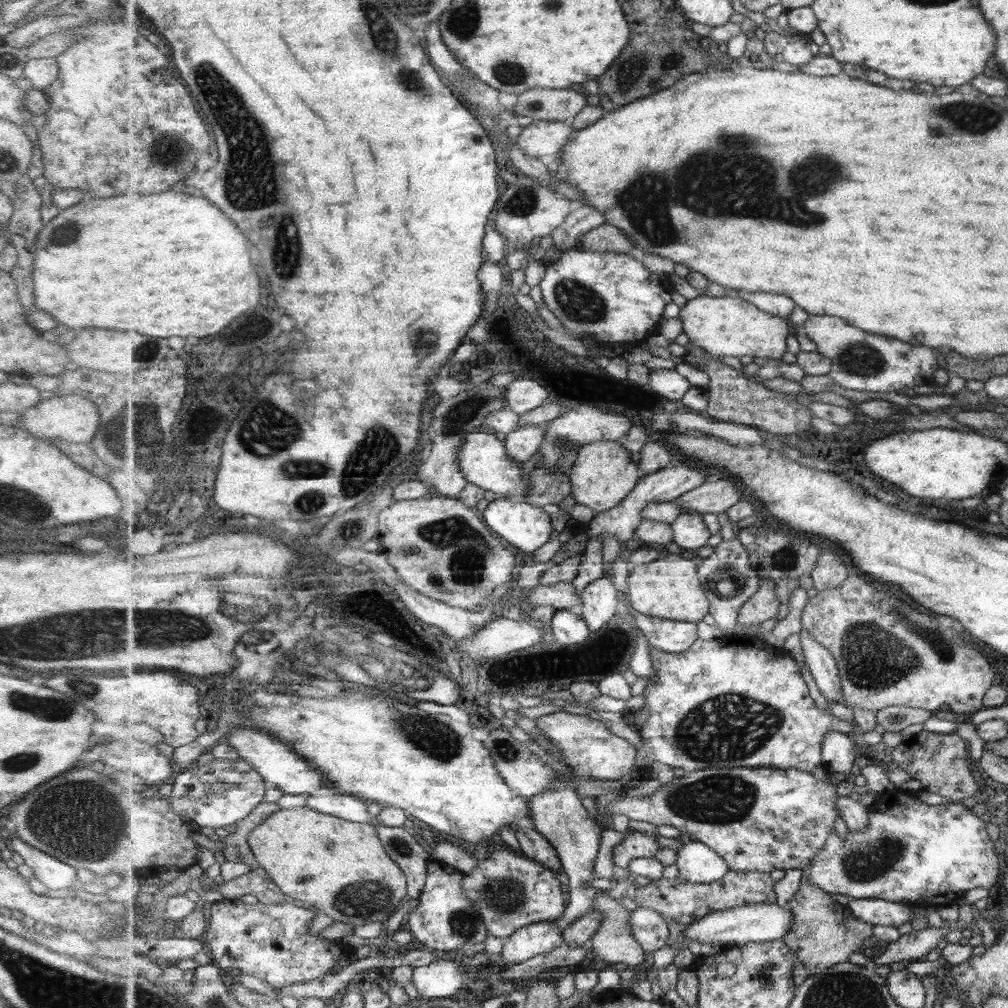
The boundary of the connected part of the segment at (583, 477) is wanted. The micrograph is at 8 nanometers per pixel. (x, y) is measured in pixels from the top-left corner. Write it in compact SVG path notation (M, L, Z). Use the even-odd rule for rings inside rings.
M619 441L593 442L581 447L569 475L571 495L580 505L591 508L594 514L605 513L619 506L643 476L639 464L631 458L630 450Z

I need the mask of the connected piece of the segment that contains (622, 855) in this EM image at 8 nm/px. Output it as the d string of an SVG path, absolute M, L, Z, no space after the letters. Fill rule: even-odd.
M632 831L615 846L612 852L613 864L624 870L630 868L631 861L636 858L651 858L661 847L654 839L654 834Z

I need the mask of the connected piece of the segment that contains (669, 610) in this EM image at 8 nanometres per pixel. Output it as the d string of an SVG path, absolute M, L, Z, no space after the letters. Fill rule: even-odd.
M664 552L659 560L651 564L635 565L629 575L627 594L633 606L647 616L675 620L681 622L699 622L710 614L710 598L698 573L699 563L695 563L683 555Z

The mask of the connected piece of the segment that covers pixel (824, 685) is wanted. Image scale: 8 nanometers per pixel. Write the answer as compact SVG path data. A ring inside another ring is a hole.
M802 629L799 634L806 665L816 680L819 691L828 700L843 703L844 692L837 659L833 653L814 639L814 634Z

